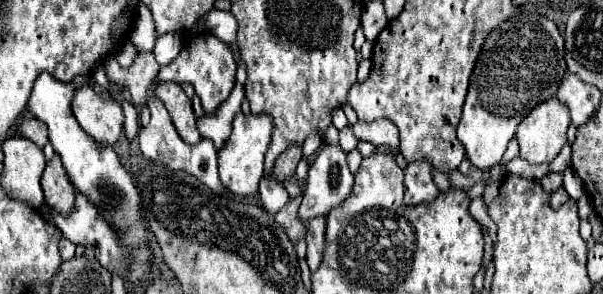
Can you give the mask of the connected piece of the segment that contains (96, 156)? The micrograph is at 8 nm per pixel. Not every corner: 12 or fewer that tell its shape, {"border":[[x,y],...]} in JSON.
{"border":[[40,73],[26,109],[50,143],[78,191],[136,247],[148,267],[152,241],[140,193],[108,145],[76,121],[70,101],[84,77]]}

